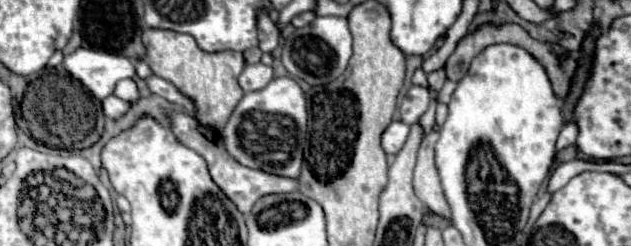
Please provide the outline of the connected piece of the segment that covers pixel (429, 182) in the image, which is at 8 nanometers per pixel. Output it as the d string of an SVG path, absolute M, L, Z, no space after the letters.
M432 130L422 140L422 146L418 150L418 160L414 168L414 190L418 198L434 212L444 218L450 218L450 206L446 202L446 196L442 192L440 176L436 170L436 154L434 144L438 140L438 132Z

